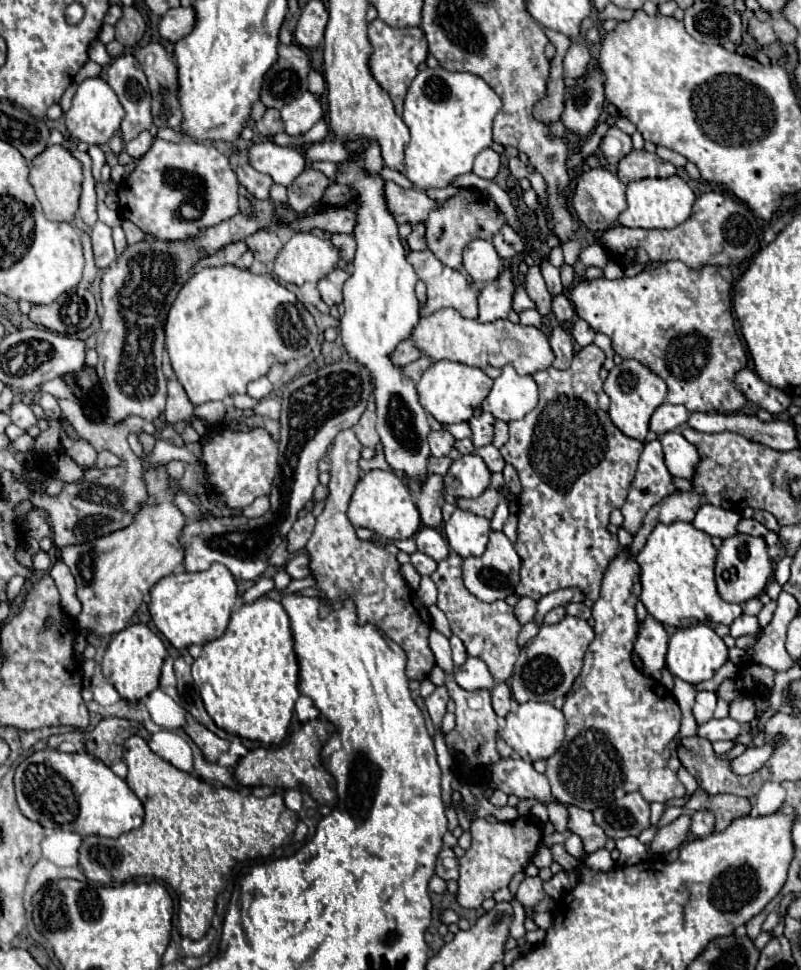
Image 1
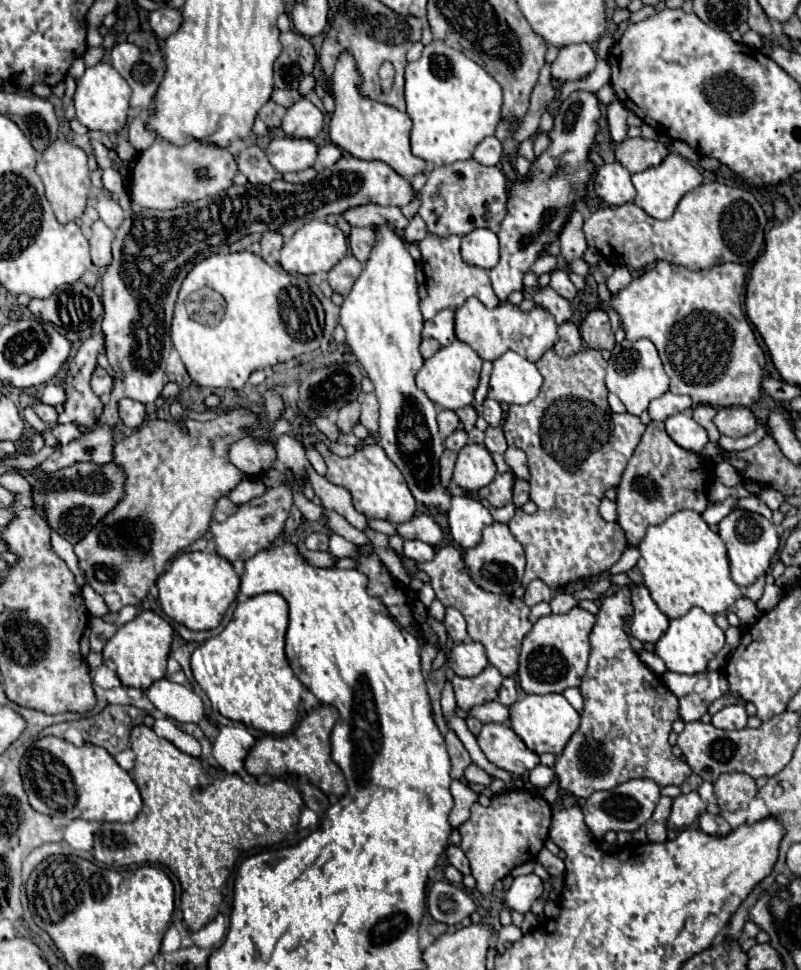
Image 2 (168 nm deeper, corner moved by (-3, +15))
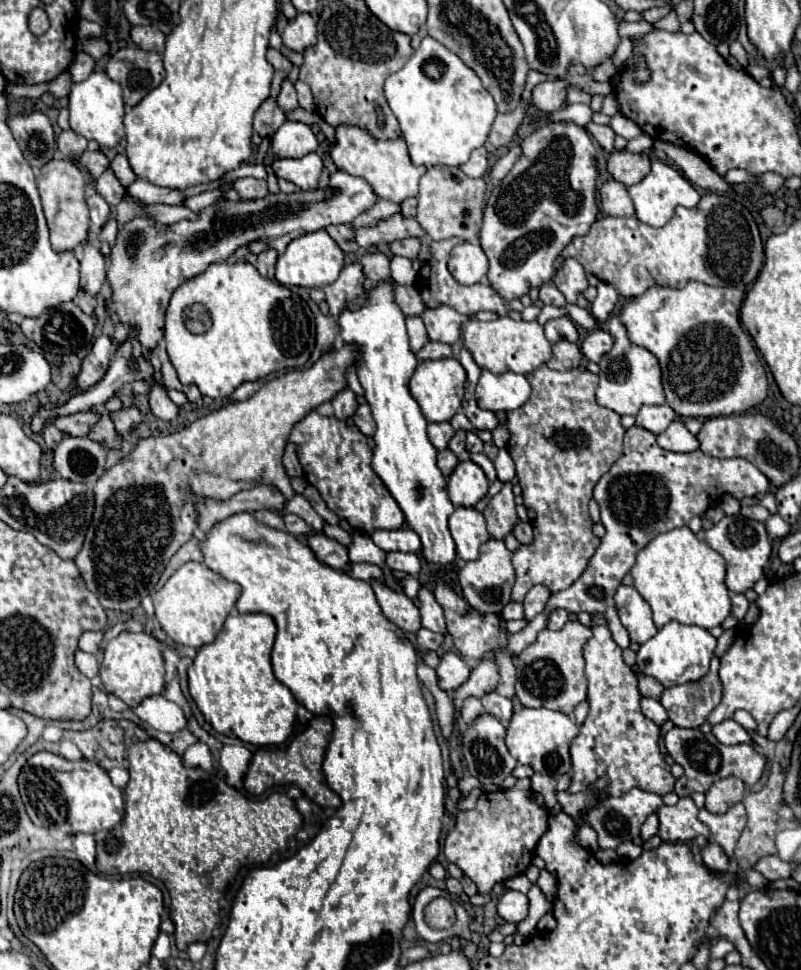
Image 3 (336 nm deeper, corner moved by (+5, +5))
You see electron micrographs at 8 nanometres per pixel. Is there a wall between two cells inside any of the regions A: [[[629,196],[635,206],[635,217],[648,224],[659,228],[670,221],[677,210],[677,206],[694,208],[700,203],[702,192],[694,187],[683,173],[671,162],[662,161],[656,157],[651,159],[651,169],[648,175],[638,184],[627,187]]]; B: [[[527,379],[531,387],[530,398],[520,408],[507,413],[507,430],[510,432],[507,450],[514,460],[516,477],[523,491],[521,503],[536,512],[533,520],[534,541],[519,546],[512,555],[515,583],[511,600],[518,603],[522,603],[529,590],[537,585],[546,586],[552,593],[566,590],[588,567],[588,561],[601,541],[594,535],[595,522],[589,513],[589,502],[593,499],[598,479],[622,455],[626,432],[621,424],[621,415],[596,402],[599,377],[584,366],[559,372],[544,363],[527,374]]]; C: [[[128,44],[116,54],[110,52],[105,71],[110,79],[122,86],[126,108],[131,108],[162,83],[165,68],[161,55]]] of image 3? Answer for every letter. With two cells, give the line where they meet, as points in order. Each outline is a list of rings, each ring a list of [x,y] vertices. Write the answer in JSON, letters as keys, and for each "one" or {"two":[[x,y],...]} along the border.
{"A":"one","B":"one","C":"one"}

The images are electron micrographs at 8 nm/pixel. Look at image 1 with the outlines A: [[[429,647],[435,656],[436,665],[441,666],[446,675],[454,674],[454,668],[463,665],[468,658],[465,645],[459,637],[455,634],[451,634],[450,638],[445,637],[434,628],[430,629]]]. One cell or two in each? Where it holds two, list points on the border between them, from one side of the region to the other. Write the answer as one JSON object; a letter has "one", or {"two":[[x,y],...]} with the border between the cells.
{"A":{"two":[[449,638],[451,658],[455,666]]}}

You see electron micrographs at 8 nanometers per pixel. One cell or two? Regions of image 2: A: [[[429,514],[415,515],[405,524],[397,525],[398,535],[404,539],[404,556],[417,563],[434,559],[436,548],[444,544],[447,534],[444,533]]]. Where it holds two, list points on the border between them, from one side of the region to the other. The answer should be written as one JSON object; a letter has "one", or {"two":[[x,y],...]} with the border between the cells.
{"A":{"two":[[404,540],[409,538],[419,539],[435,548]]}}

